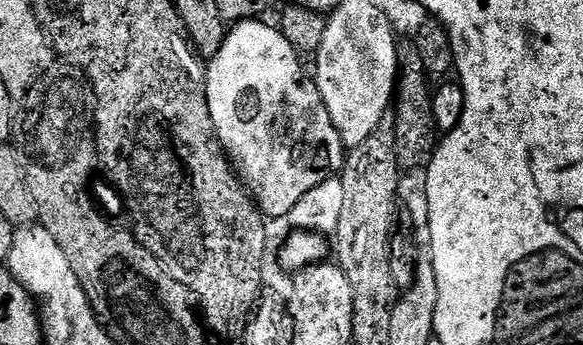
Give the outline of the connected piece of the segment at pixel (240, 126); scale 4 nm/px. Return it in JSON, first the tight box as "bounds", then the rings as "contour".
{"bounds":[205,18,347,218],"contour":[[[261,18],[241,20],[226,31],[219,54],[208,61],[205,85],[211,122],[237,175],[266,217],[285,218],[307,190],[315,190],[315,186],[340,173],[347,149],[331,122],[331,114],[327,114],[327,106],[323,106],[316,83],[301,65],[302,57],[287,42],[280,27],[272,28],[264,22]]]}

